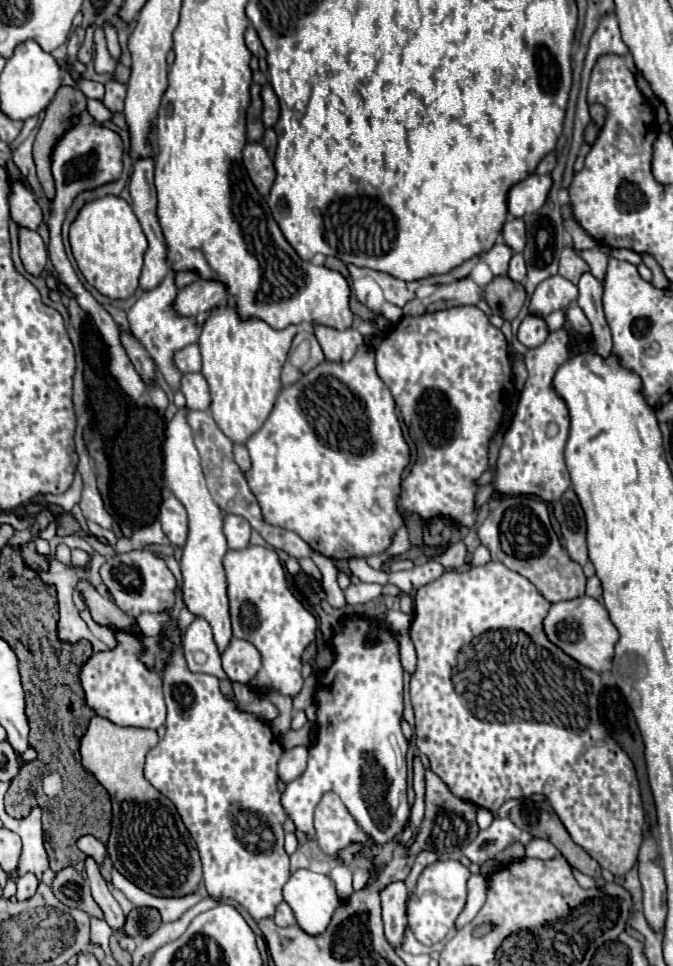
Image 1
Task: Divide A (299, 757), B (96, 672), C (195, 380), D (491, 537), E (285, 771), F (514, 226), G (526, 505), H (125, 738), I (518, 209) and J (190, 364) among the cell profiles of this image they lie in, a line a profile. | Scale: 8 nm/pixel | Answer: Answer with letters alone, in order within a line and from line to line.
A E
B
C
D G
F
H
I
J

